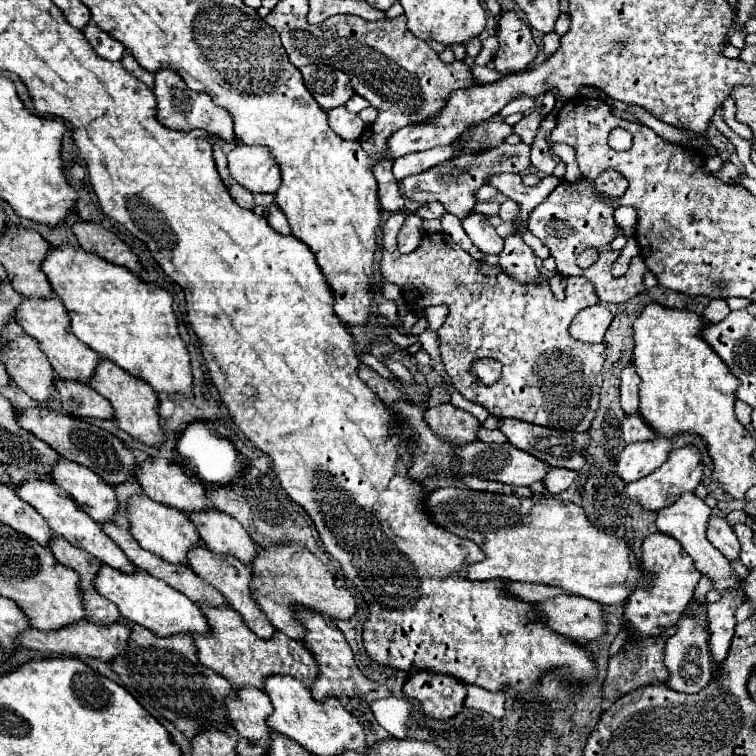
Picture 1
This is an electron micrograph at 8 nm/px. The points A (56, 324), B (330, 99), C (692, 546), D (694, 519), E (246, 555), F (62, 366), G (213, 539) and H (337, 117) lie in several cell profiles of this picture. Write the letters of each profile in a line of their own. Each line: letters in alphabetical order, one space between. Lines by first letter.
A F
B
C D
E G
H

